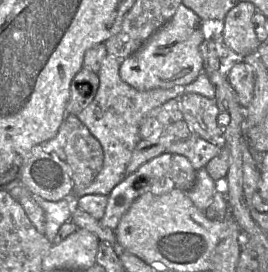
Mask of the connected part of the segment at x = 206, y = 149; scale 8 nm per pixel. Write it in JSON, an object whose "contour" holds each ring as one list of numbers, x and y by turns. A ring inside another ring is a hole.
{"contour":[[192,134,188,139,171,144,166,153,174,153,185,156,198,171,219,154,221,148,209,143,197,134]]}

